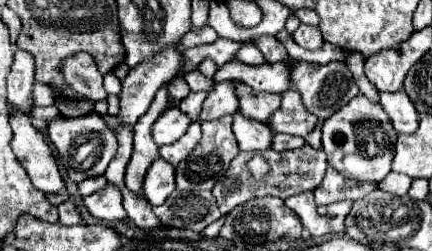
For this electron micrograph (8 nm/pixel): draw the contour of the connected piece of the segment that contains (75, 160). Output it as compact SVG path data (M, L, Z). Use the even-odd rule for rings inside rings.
M95 111L87 113L87 115L79 115L79 117L57 115L55 119L49 121L47 135L49 135L51 143L55 145L61 165L65 167L69 179L75 183L79 183L81 179L87 179L87 177L103 175L109 161L117 155L117 139L115 139L113 131L107 127L107 123L103 121L103 117Z

